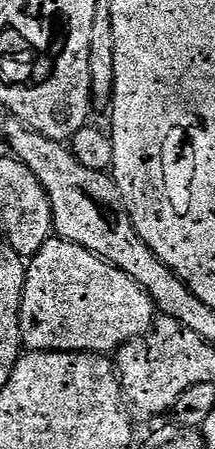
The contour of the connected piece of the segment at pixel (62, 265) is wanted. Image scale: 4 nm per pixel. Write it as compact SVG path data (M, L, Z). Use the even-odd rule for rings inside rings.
M50 237L37 251L36 255L28 260L25 273L25 288L23 289L23 333L25 334L25 346L29 351L109 353L121 347L121 345L128 342L129 339L144 334L149 328L153 327L155 323L155 308L148 292L136 283L128 270L126 270L126 272L120 271L119 268L112 267L109 263L104 263L104 261L96 255L97 253L96 250L90 249L83 244L73 243L69 237Z

